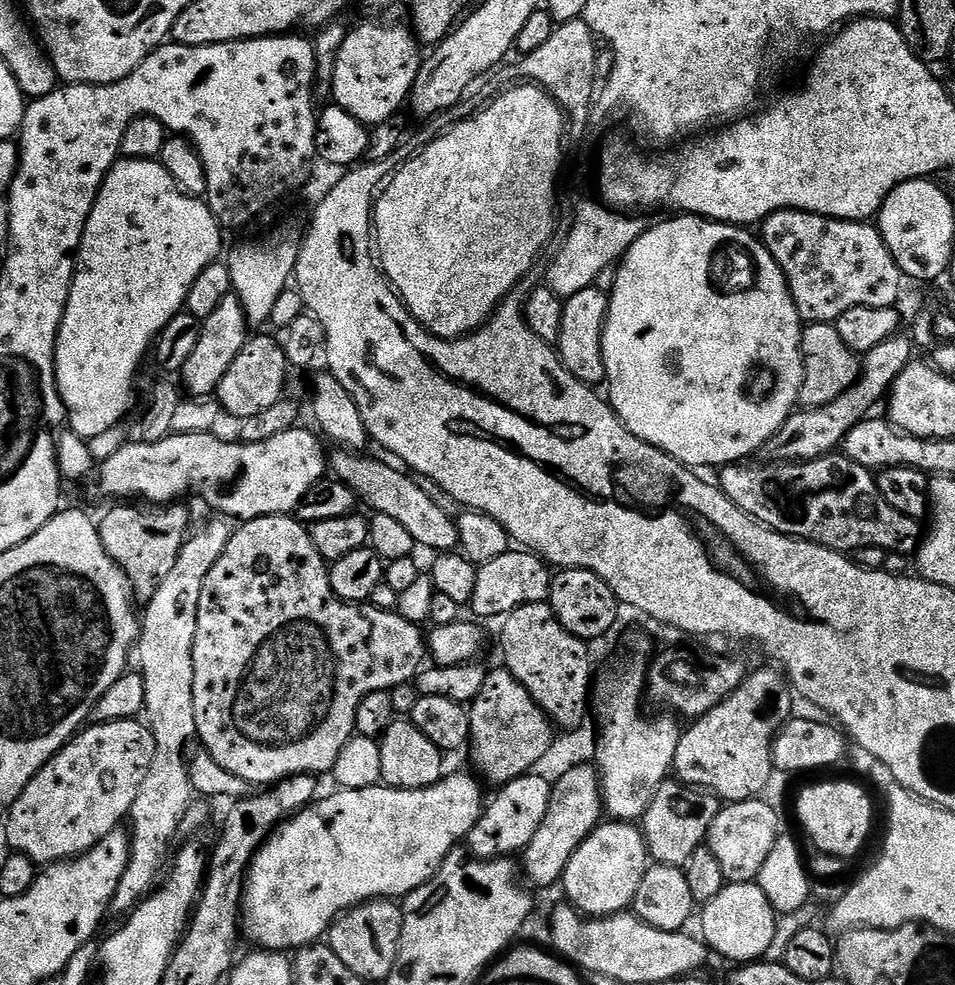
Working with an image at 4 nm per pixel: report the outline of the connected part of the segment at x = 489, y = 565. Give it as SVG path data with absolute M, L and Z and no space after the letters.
M509 550L502 554L502 558L494 558L494 562L486 562L477 567L470 611L476 616L503 618L518 606L543 604L552 589L553 575L553 569L535 552Z

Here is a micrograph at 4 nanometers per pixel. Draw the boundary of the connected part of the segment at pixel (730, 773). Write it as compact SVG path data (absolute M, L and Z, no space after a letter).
M767 667L760 668L757 672L756 669L749 671L742 686L738 686L738 690L734 690L734 694L726 698L726 702L689 723L688 728L681 731L678 754L674 754L672 763L672 772L679 783L703 790L724 802L755 800L765 795L768 783L774 777L772 741L793 715L792 700L794 701L794 693L783 671Z

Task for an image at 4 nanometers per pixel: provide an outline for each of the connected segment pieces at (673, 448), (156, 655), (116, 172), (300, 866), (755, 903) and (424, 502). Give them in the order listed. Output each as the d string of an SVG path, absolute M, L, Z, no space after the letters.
M687 214L677 215L675 218L668 218L662 224L656 225L654 228L649 227L641 236L634 242L634 246L630 246L630 250L625 254L624 259L620 261L616 268L616 281L614 282L614 290L608 298L608 317L604 323L604 365L606 366L606 381L607 399L610 401L616 417L625 424L630 430L630 434L634 434L642 442L652 444L658 450L662 450L667 456L673 456L677 462L684 465L685 468L693 470L704 470L700 468L719 469L721 466L735 464L737 462L747 461L747 456L752 456L761 451L764 445L774 434L778 434L778 430L792 416L792 413L797 411L800 404L800 391L802 390L802 382L804 381L804 355L800 349L800 333L802 331L802 321L798 310L794 306L794 298L788 289L786 278L782 274L782 270L778 266L778 262L774 262L774 258L768 252L768 248L764 245L763 239L751 236L749 229L744 226L734 224L720 224L716 220L706 220L702 216L689 216Z
M215 519L201 532L193 531L189 535L178 554L178 562L174 562L162 586L154 590L154 598L147 600L142 608L138 671L146 682L143 715L148 729L152 731L156 749L130 813L130 862L126 866L126 874L122 874L122 882L118 882L118 890L114 890L113 913L132 913L153 891L161 879L160 867L164 864L168 843L175 838L176 831L181 831L184 816L194 804L188 773L189 757L186 752L184 756L184 747L197 739L194 722L194 634L198 630L198 598L202 598L202 582L206 582L206 574L210 574L210 570L214 570L214 562L222 558L222 550L226 550L234 531L231 519Z
M121 158L116 161L116 165L108 172L104 185L101 186L100 193L96 196L92 212L88 215L84 233L80 239L80 251L76 253L76 273L72 279L66 314L62 318L62 326L56 339L56 388L60 392L60 401L64 403L64 409L68 411L66 424L71 432L78 434L83 440L90 441L124 420L122 418L132 404L132 383L136 380L136 371L139 370L144 355L147 352L149 355L150 349L155 345L165 326L175 316L185 311L190 286L194 286L194 282L198 282L198 274L202 274L202 270L206 270L206 266L217 263L221 259L220 235L222 235L220 223L208 209L207 203L203 199L180 191L174 178L170 178L168 171L160 165L159 159L125 160Z
M460 772L457 776L445 775L443 780L434 786L422 790L402 790L401 788L390 788L377 786L374 788L363 788L362 790L333 791L333 796L317 799L315 802L303 808L301 812L284 821L256 852L252 864L248 867L248 874L244 882L242 893L242 932L248 935L248 940L257 949L266 952L291 953L293 950L307 948L309 944L317 943L327 933L329 924L334 923L338 916L356 908L359 904L367 904L370 900L382 900L385 898L403 898L409 896L414 890L418 890L442 866L442 862L457 847L459 842L467 841L470 830L478 822L481 811L486 803L486 796L480 793L481 781L475 775L467 776Z
M725 883L722 894L718 894L714 898L710 898L708 904L703 905L700 916L700 932L705 944L713 953L716 952L720 956L725 956L728 960L733 960L733 965L747 966L753 962L760 962L765 959L764 956L772 948L772 943L776 940L776 920L778 914L770 906L770 898L766 898L766 894L762 894L759 883L751 884L734 884Z
M336 450L330 456L330 472L335 479L343 480L344 485L356 495L357 501L375 514L386 514L395 518L410 533L410 538L421 549L429 548L432 554L452 554L460 547L458 526L453 513L448 513L426 489L407 471L399 467L391 468L380 460L371 460L356 450Z

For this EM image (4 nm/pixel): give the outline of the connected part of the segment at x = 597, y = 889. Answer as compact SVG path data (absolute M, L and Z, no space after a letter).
M604 822L588 835L582 846L574 850L564 871L562 889L568 895L567 903L585 916L615 916L618 912L631 909L632 899L638 894L638 886L642 886L642 878L646 878L649 867L650 857L643 831L632 822Z

